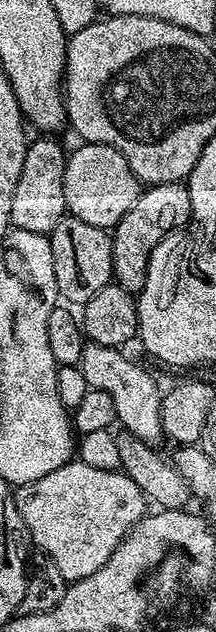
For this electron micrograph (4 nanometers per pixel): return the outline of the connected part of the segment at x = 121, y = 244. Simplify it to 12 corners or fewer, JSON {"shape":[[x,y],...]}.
{"shape":[[188,184],[142,188],[111,230],[113,281],[134,295],[168,233],[190,224]]}

